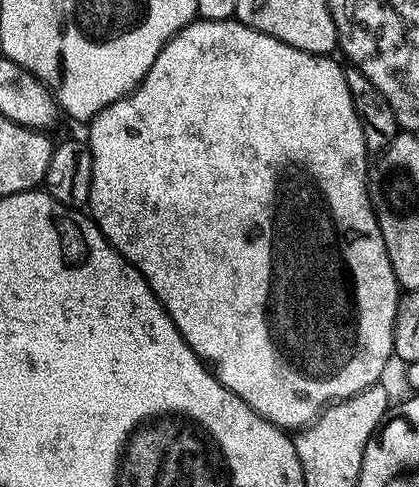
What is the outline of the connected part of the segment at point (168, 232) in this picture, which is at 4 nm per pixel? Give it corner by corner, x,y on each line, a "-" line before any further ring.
196,19
190,22
182,31
175,34
167,45
157,55
153,67
139,82
138,86
131,90
129,96
115,101
109,107
105,107
91,118
89,128
91,134
85,137
91,146
91,158
93,159
93,175
91,176
91,199
89,202
89,216
97,228
103,233
103,238
121,254
122,257
136,269
149,283
153,295
163,304
163,310
177,327
177,331
185,339
185,343
199,356
200,361
213,367
216,379
224,385
233,395
237,395
250,407
254,413
261,415
269,423
278,425
284,431
299,431
311,424
329,403
343,401
346,397
357,395
363,389
376,384
387,365
387,360
392,360
393,350
393,327
395,326
395,312
399,306
401,286
393,275
393,267
389,263
389,255
385,251
385,243
381,239
379,224
375,213
371,210
371,199
367,196
367,170
369,162
369,150
367,140
363,134
363,125
357,119
357,111
353,107
353,99
349,95
347,75
344,66
335,62
336,58
331,55
318,53
306,53
297,47
289,47
289,43
281,43
281,39
273,39
273,35
265,35
257,32
253,27
243,25
238,19
225,21
204,21

